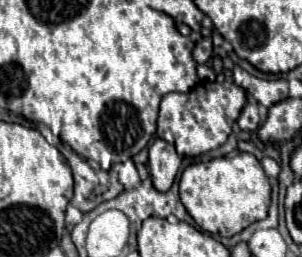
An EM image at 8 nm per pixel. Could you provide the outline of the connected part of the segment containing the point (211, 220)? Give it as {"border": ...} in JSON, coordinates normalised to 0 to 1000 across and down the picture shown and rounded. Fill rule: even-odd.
{"border":[[[818,591],[619,646],[593,708],[593,755],[606,802],[652,864],[652,879],[692,911],[725,918],[778,918],[825,872],[871,856],[897,786],[891,700],[858,623]]]}

